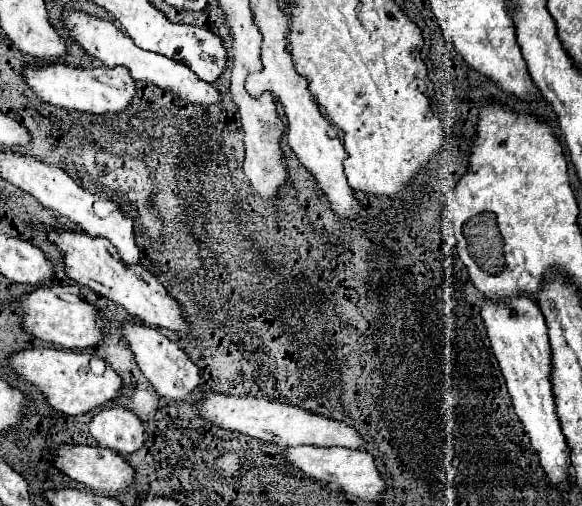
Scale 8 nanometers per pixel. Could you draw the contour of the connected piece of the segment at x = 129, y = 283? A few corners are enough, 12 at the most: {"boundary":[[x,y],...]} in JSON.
{"boundary":[[44,230],[64,274],[152,328],[188,330],[180,306],[106,238]]}

